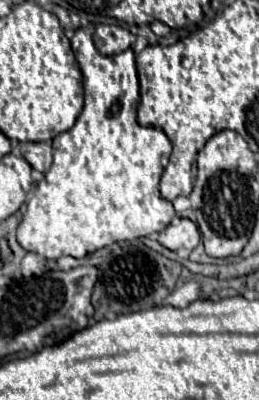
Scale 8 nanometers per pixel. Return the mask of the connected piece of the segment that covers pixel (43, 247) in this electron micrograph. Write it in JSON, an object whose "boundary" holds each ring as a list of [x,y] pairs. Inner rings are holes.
{"boundary":[[[95,24],[77,28],[71,38],[71,48],[77,56],[83,74],[85,86],[85,104],[75,122],[67,132],[61,132],[53,138],[53,164],[45,174],[45,182],[39,182],[29,200],[27,212],[17,228],[17,240],[27,252],[37,252],[47,258],[73,256],[83,258],[89,252],[95,252],[103,246],[111,246],[121,240],[135,240],[161,232],[175,216],[175,208],[169,200],[163,200],[159,194],[159,178],[169,164],[171,142],[163,130],[143,128],[137,124],[137,106],[139,106],[139,78],[135,68],[133,50],[119,52],[115,56],[103,56],[93,44]],[[61,230],[61,242],[55,244],[53,232]]]}

